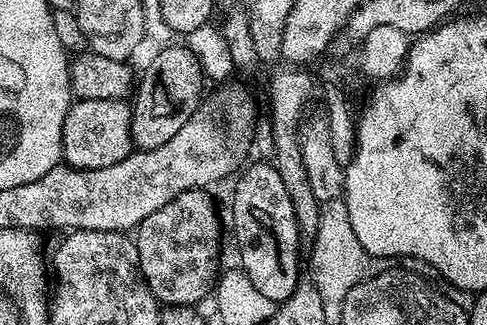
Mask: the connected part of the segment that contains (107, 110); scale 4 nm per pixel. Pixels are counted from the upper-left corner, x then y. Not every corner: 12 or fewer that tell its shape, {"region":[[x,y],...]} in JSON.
{"region":[[77,99],[62,122],[67,167],[133,152],[127,99]]}

